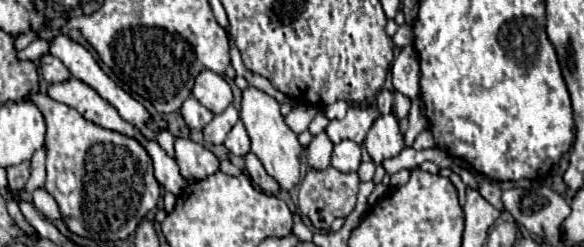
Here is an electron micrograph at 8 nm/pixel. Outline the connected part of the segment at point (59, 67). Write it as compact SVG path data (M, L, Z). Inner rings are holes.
M44 54L42 60L40 60L40 68L42 68L42 76L50 82L50 84L56 84L56 82L66 82L72 78L72 74L68 72L68 68L52 54Z

